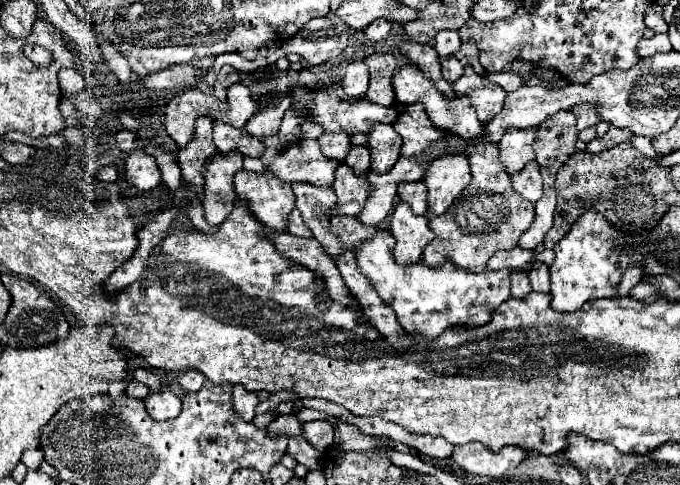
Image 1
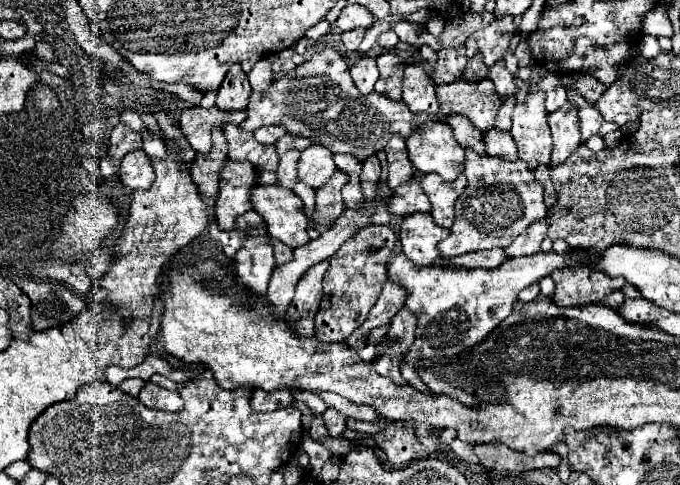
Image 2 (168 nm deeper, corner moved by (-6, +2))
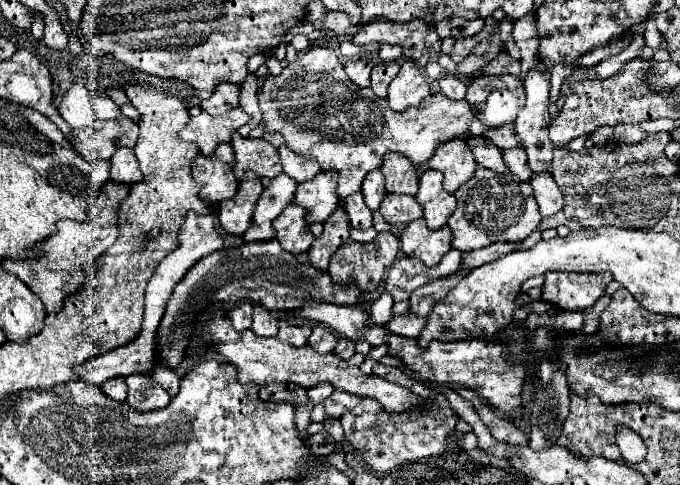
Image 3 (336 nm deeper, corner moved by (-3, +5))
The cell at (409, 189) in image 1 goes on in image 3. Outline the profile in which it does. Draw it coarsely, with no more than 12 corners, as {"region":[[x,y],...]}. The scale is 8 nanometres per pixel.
{"region":[[387,195],[379,211],[389,225],[423,215],[415,197]]}

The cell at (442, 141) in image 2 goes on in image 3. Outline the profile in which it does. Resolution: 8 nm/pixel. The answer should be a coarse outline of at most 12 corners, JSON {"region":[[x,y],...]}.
{"region":[[463,137],[441,145],[429,169],[447,193],[473,179],[477,161]]}

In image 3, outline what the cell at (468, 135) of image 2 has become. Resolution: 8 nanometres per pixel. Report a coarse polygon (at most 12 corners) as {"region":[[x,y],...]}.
{"region":[[483,137],[469,143],[479,165],[507,173],[503,153]]}

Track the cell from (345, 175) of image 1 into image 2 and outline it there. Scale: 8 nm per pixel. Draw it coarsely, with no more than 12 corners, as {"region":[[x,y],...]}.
{"region":[[336,170],[316,190],[318,224],[338,220],[344,210],[342,186],[348,174]]}

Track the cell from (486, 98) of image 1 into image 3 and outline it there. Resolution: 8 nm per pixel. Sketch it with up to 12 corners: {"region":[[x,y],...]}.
{"region":[[313,47],[257,91],[263,123],[361,191],[475,119],[443,93],[391,111]]}

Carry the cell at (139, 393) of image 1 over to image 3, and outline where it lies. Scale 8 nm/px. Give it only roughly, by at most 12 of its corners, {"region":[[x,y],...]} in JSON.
{"region":[[123,377],[105,381],[103,393],[125,401],[127,385]]}

